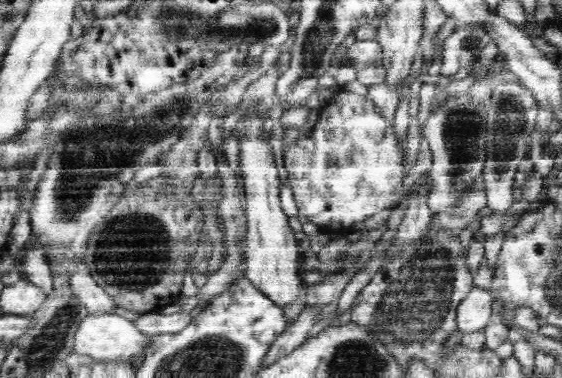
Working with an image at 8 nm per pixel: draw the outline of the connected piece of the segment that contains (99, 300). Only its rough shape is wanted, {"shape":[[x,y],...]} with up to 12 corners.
{"shape":[[84,261],[69,278],[86,314],[118,307],[92,278]]}

